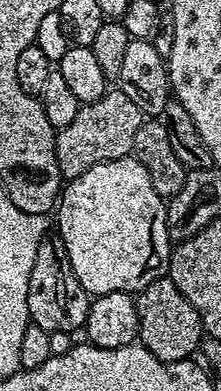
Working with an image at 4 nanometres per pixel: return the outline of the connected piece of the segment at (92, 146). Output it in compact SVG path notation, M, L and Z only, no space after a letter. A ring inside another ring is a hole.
M117 87L108 88L96 101L80 104L73 123L58 130L55 135L55 154L59 160L60 174L70 179L102 161L132 156L133 139L144 120L145 115L137 103L133 103L133 99L129 99L129 95Z

